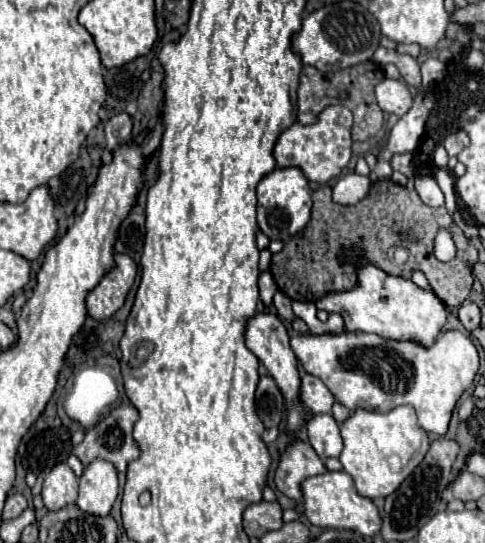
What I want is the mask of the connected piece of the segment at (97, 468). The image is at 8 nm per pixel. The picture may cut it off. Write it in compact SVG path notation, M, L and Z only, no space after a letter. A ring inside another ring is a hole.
M93 461L85 467L79 479L79 499L77 505L81 511L107 517L119 493L117 471L109 461Z

